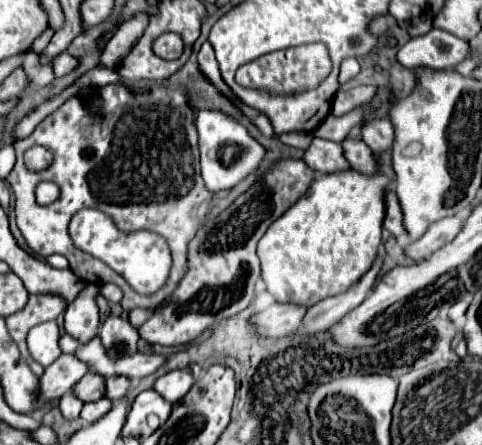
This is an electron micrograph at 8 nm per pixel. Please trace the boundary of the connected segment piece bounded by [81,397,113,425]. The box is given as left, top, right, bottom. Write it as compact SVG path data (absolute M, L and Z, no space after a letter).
M103 397L101 401L85 403L85 405L83 405L83 409L81 409L81 419L89 425L89 423L93 423L93 421L101 419L101 417L111 409L111 405L113 405L113 401L105 399L105 397Z

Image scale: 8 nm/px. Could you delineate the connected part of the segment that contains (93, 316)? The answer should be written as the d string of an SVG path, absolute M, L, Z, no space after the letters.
M85 285L79 295L69 301L65 311L65 331L77 341L89 341L89 337L95 337L99 329L99 309L97 303L91 301L91 287L101 285Z

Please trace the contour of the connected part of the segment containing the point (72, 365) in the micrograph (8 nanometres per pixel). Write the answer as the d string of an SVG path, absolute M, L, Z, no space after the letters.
M61 355L53 365L45 367L39 377L39 401L57 399L73 389L73 385L87 373L85 365L73 355Z

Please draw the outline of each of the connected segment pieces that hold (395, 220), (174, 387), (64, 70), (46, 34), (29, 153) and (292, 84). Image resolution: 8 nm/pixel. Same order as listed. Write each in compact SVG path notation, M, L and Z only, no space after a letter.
M389 191L389 193L387 193L387 215L385 215L385 229L389 229L395 237L407 235L407 231L405 231L405 227L403 227L403 213L401 213L401 207L399 207L399 201L397 201L395 191Z
M175 369L165 373L153 383L153 391L157 391L165 401L177 403L193 385L193 377L187 369Z
M61 53L55 61L53 61L53 71L56 77L62 77L71 73L73 69L77 69L79 65L79 59L69 55L69 53Z
M48 27L46 31L44 31L40 36L38 36L33 41L33 43L31 44L32 48L30 48L29 50L37 54L40 54L48 45L53 34L54 34L54 30L51 27Z
M34 146L26 151L24 159L30 171L41 171L52 163L53 152L45 147Z
M309 43L299 47L289 47L283 51L273 51L269 55L261 55L252 62L241 66L238 74L238 82L246 88L267 91L273 95L293 95L293 91L309 91L323 81L331 71L331 59L321 43Z

